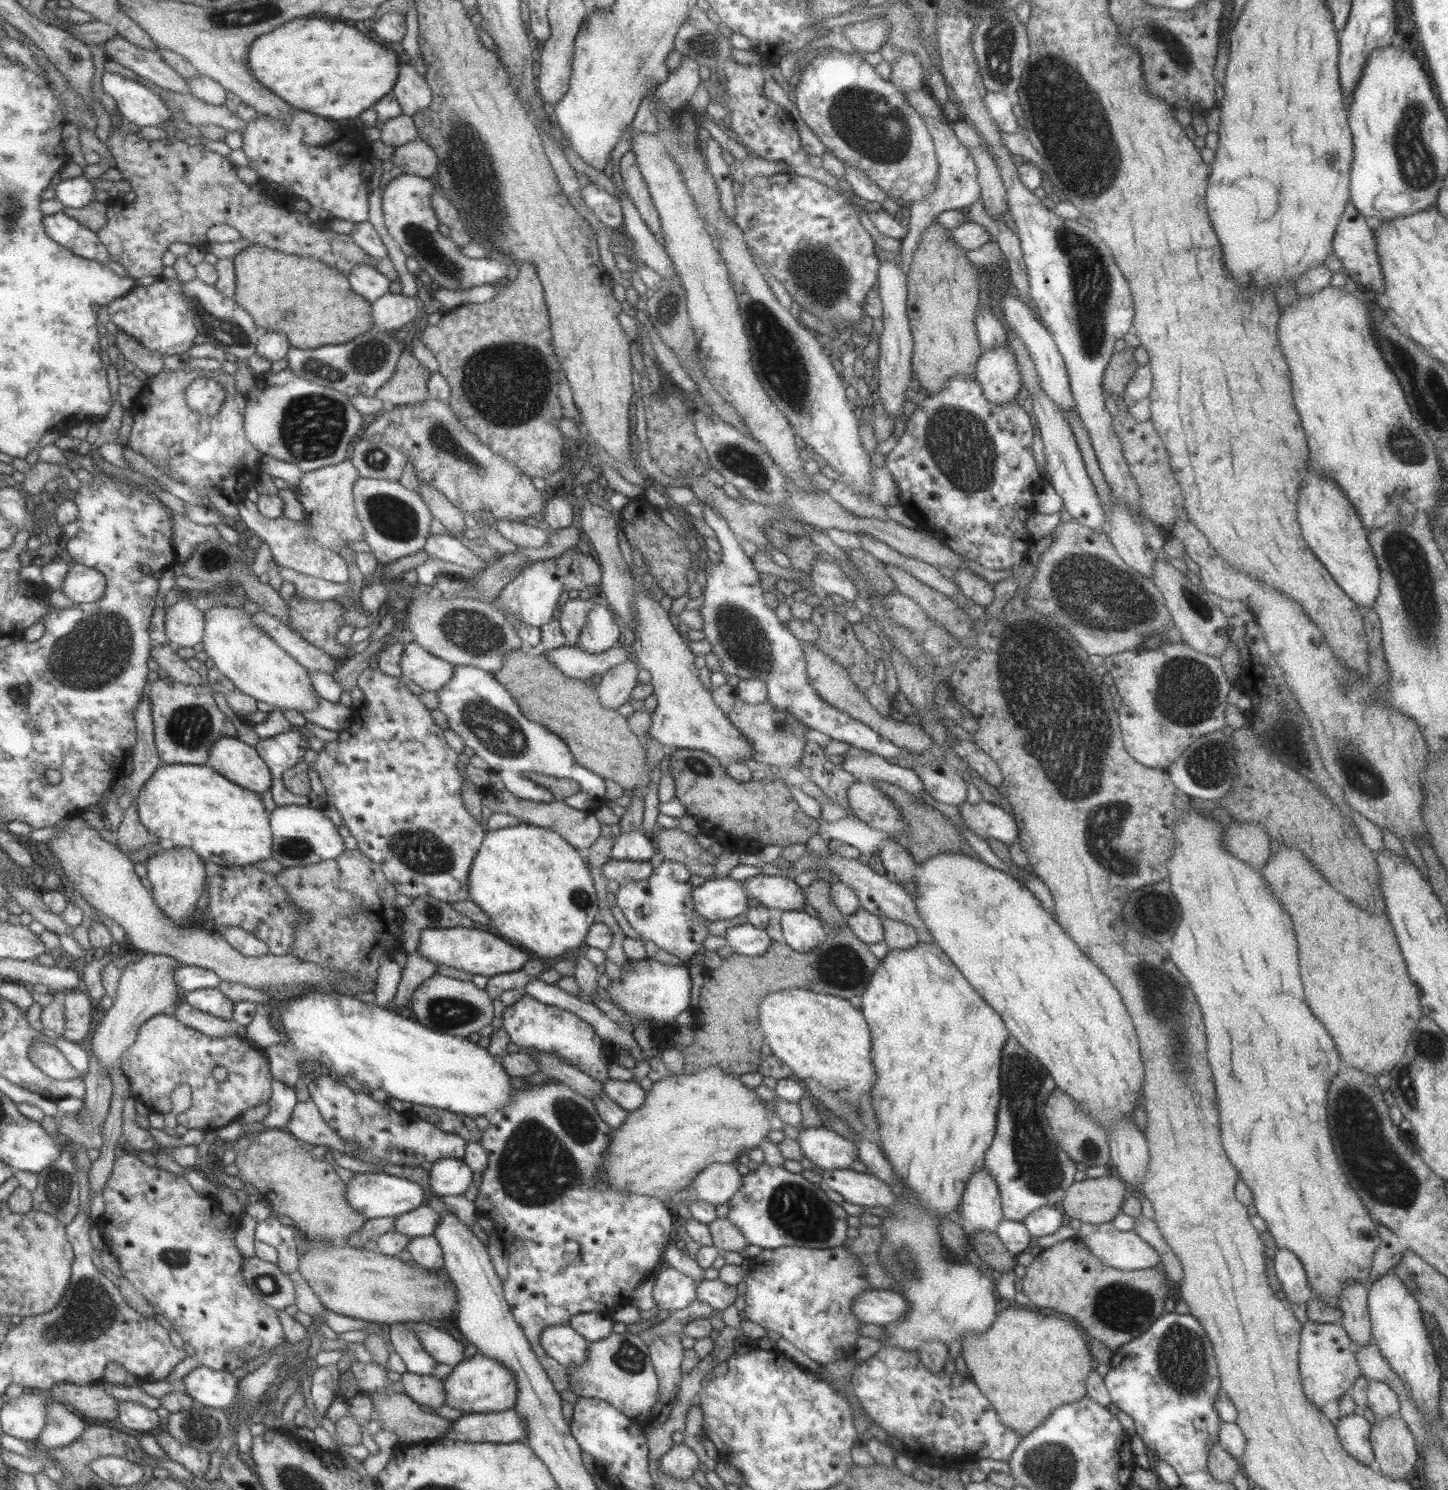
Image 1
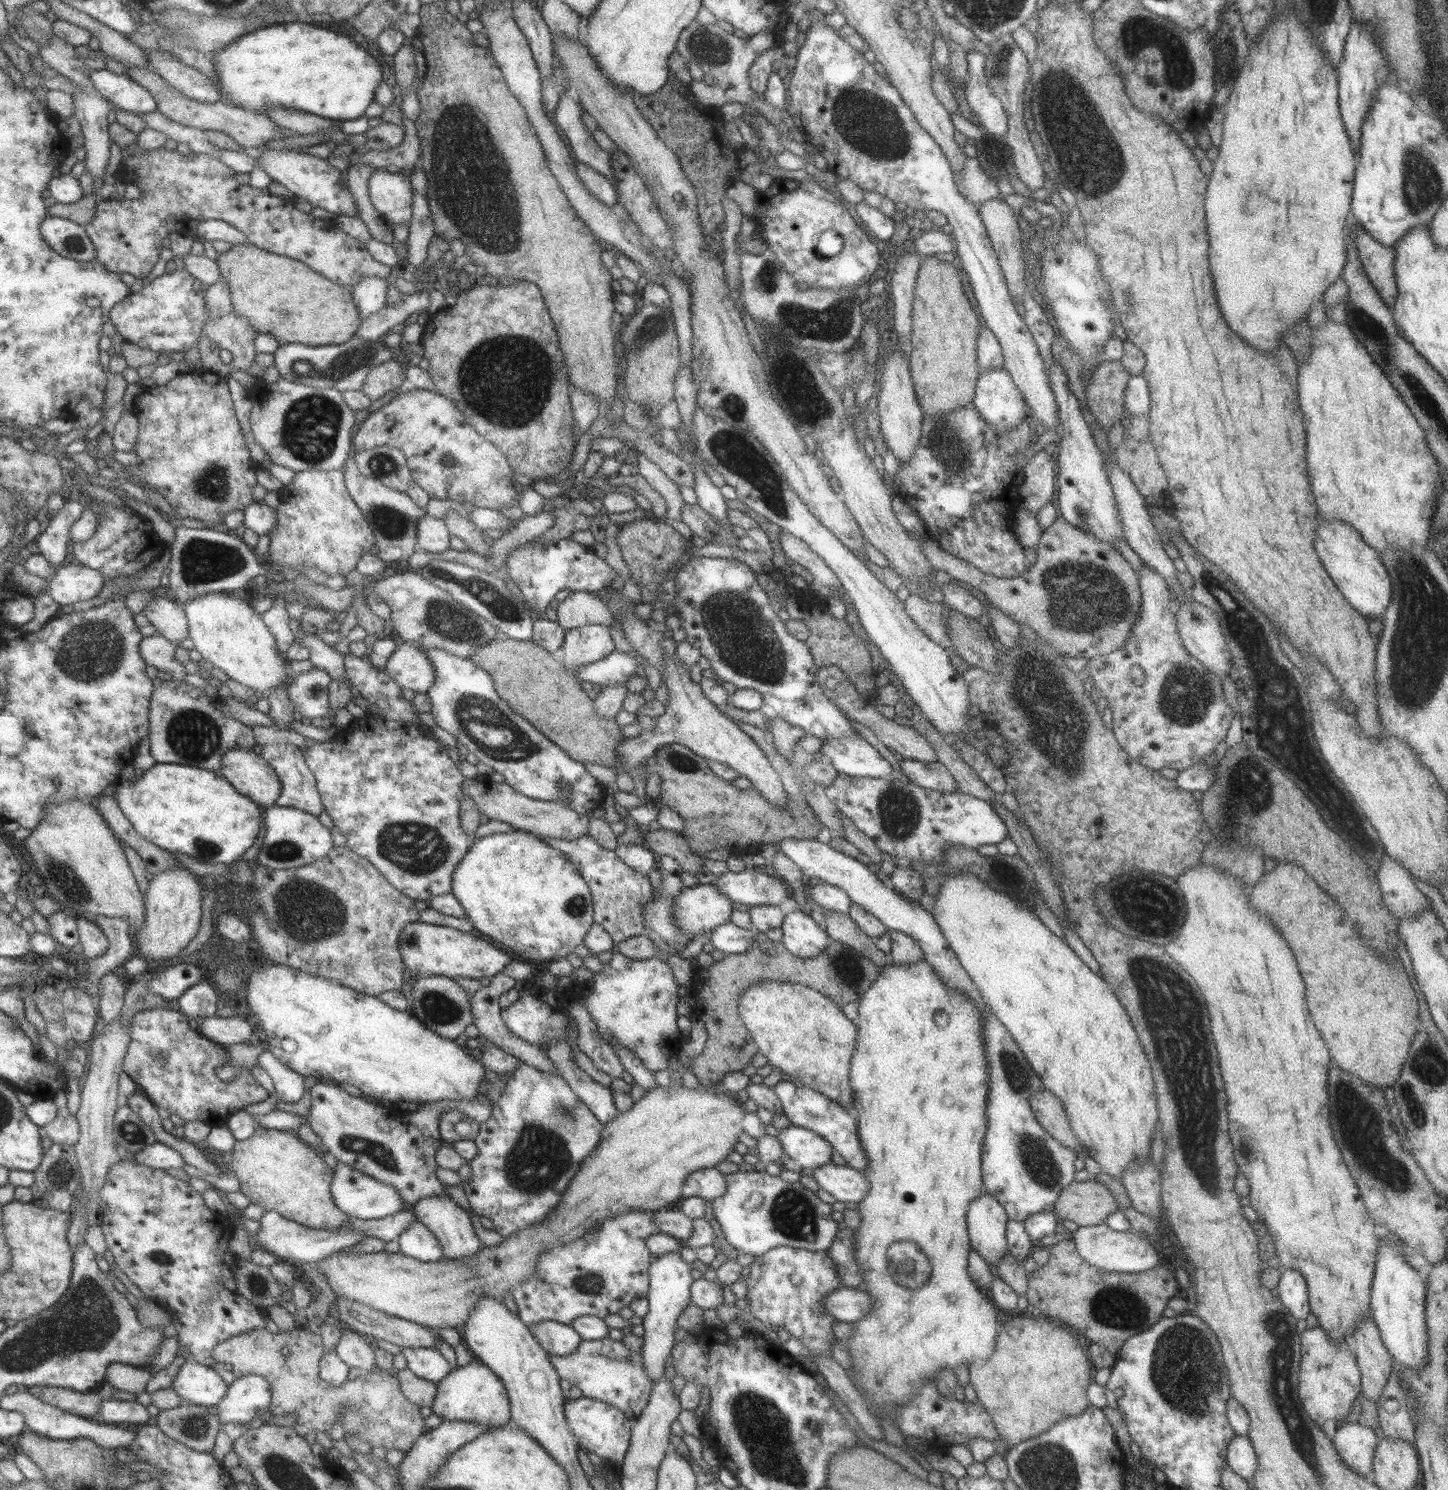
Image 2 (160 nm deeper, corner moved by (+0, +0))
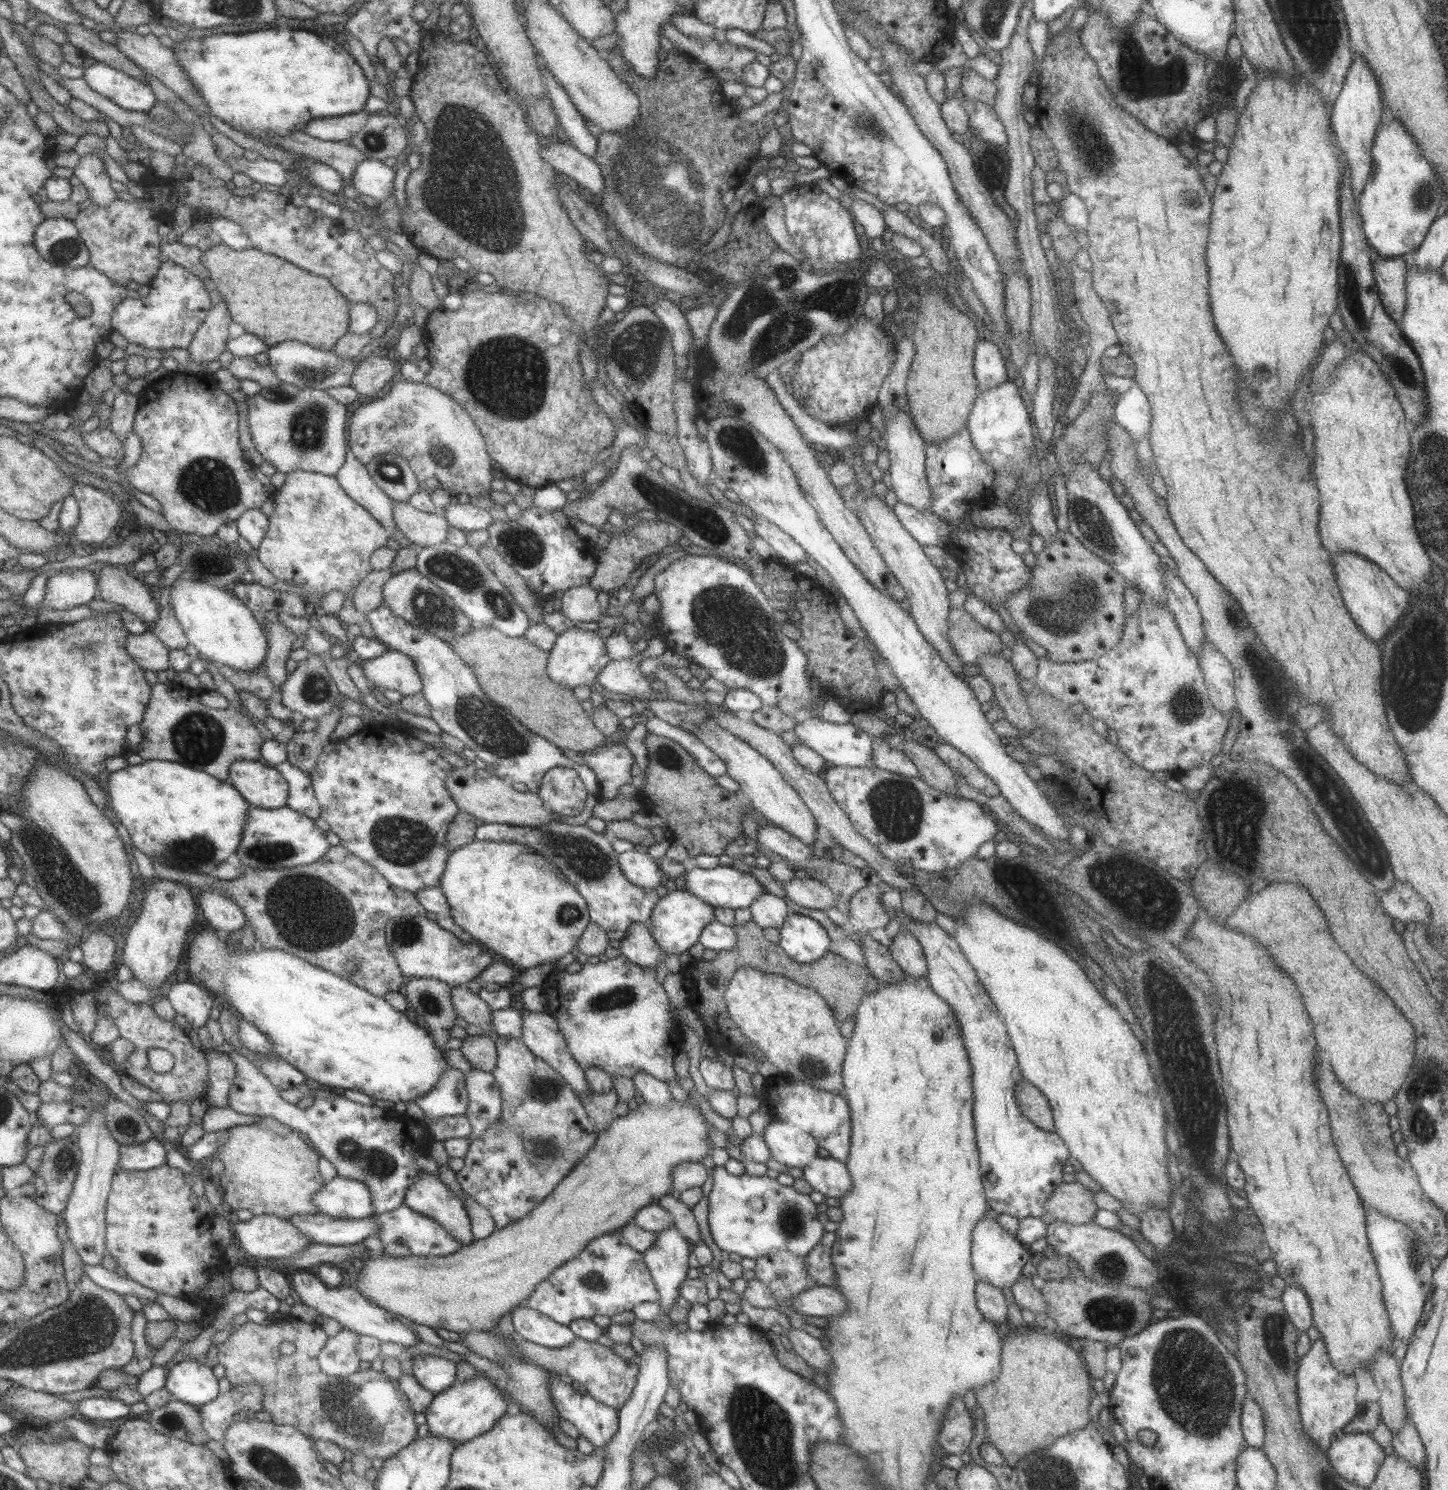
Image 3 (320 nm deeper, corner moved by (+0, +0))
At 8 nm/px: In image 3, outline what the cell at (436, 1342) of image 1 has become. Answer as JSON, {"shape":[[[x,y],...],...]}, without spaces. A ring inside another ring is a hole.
{"shape":[[[297,1271],[291,1275],[289,1286],[293,1288],[302,1304],[317,1311],[319,1315],[336,1320],[343,1328],[356,1332],[358,1335],[372,1336],[380,1341],[394,1342],[400,1345],[413,1345],[415,1335],[393,1313],[383,1310],[369,1302],[362,1294],[351,1287],[327,1288],[317,1276]]]}

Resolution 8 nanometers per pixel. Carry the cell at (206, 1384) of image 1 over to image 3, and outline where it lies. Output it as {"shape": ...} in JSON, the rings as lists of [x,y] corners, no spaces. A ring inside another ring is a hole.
{"shape":[[[193,1358],[170,1364],[164,1370],[163,1387],[176,1399],[195,1407],[212,1401],[220,1393],[211,1368]]]}

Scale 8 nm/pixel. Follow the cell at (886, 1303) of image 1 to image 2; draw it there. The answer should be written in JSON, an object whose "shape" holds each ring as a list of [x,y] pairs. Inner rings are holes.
{"shape":[[[835,1287],[823,1298],[823,1309],[839,1322],[855,1322],[871,1310],[871,1299],[862,1289]]]}

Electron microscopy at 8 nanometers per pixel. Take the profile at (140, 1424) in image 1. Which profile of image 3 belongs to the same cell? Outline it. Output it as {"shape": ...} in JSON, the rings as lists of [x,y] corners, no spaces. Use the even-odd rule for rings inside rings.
{"shape":[[[89,1397],[78,1403],[78,1415],[85,1419],[117,1420],[117,1418],[133,1417],[130,1404],[110,1397]]]}

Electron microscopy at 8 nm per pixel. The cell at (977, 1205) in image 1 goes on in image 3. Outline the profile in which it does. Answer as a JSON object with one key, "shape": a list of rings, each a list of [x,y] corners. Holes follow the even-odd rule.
{"shape":[[[988,1209],[984,1217],[975,1225],[972,1232],[970,1248],[970,1263],[976,1281],[986,1282],[999,1289],[1010,1288],[1022,1275],[1022,1268],[1029,1260],[1030,1250],[1027,1250],[1012,1234],[1003,1230],[996,1221],[992,1209]]]}

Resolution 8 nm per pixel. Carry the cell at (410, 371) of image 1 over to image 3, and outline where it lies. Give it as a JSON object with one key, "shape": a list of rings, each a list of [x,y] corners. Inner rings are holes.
{"shape":[[[376,355],[367,356],[356,364],[349,377],[348,385],[359,394],[373,396],[391,380],[395,368],[394,360]]]}

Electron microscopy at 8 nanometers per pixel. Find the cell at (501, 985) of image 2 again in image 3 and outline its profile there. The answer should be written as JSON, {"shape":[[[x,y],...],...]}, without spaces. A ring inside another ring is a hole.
{"shape":[[[459,986],[451,987],[450,1001],[457,1017],[460,1016],[466,1023],[479,1027],[483,1035],[490,1036],[493,1040],[501,1038],[499,1035],[493,1035],[493,1029],[491,1029],[492,1008],[475,993]]]}

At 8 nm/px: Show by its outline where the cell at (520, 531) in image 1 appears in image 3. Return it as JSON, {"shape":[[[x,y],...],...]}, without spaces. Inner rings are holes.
{"shape":[[[471,503],[448,504],[440,514],[445,517],[448,526],[453,526],[453,528],[464,532],[487,530],[492,521],[489,511],[473,506]]]}

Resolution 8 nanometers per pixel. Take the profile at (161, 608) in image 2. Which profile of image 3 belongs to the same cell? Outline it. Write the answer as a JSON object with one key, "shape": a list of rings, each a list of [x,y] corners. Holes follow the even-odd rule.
{"shape":[[[105,563],[105,566],[101,568],[99,575],[99,598],[107,603],[115,603],[122,605],[133,614],[141,617],[143,621],[147,622],[150,626],[159,622],[159,616],[161,616],[162,608],[159,606],[159,602],[153,600],[153,588],[147,586],[140,578],[128,567],[113,566],[113,564]]]}

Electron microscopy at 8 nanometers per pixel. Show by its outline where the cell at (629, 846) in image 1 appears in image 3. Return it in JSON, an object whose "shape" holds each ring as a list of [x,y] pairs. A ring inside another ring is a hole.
{"shape":[[[632,849],[618,854],[618,865],[623,876],[635,886],[651,890],[660,884],[662,872],[656,859],[648,853]]]}

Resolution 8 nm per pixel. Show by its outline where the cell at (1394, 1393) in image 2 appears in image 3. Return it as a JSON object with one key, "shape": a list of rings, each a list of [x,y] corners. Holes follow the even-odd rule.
{"shape":[[[1406,1417],[1406,1422],[1396,1434],[1392,1435],[1391,1447],[1394,1449],[1394,1452],[1397,1456],[1401,1457],[1403,1460],[1407,1461],[1409,1466],[1416,1468],[1417,1470],[1424,1470],[1424,1464],[1426,1463],[1426,1456],[1424,1451],[1424,1446],[1422,1445],[1419,1433],[1417,1429],[1409,1422]]]}

